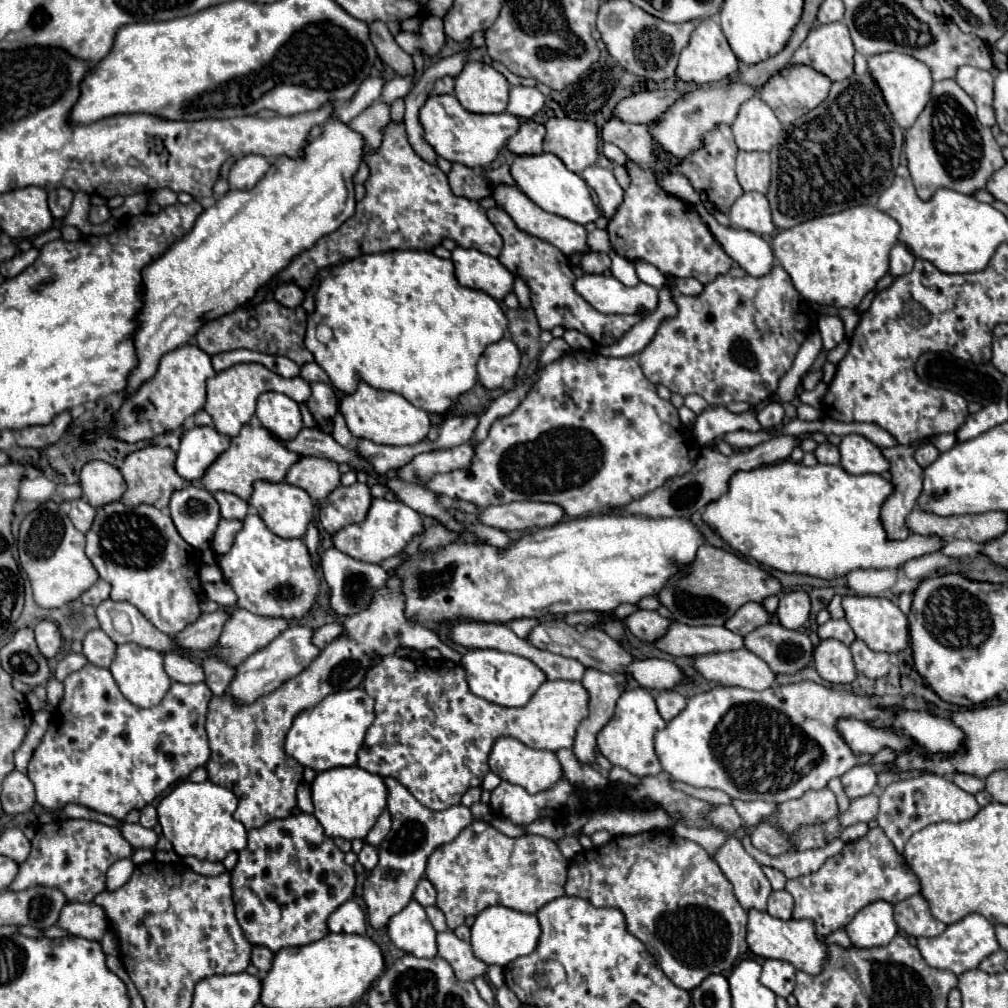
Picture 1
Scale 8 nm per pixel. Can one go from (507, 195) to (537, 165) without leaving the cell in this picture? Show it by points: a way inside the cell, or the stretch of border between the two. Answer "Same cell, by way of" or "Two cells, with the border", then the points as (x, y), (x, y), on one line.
Two cells, with the border (517, 187), (532, 202), (538, 204), (542, 210), (562, 216), (562, 218), (568, 218), (568, 220), (572, 220), (576, 224), (585, 225)

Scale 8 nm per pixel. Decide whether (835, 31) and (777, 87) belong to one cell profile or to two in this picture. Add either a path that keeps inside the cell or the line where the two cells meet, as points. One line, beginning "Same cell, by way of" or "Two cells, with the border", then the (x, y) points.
Two cells, with the border (785, 69), (790, 69), (792, 66), (797, 65), (809, 66), (810, 68), (816, 70), (816, 72), (819, 72), (820, 74), (827, 76), (833, 83)

